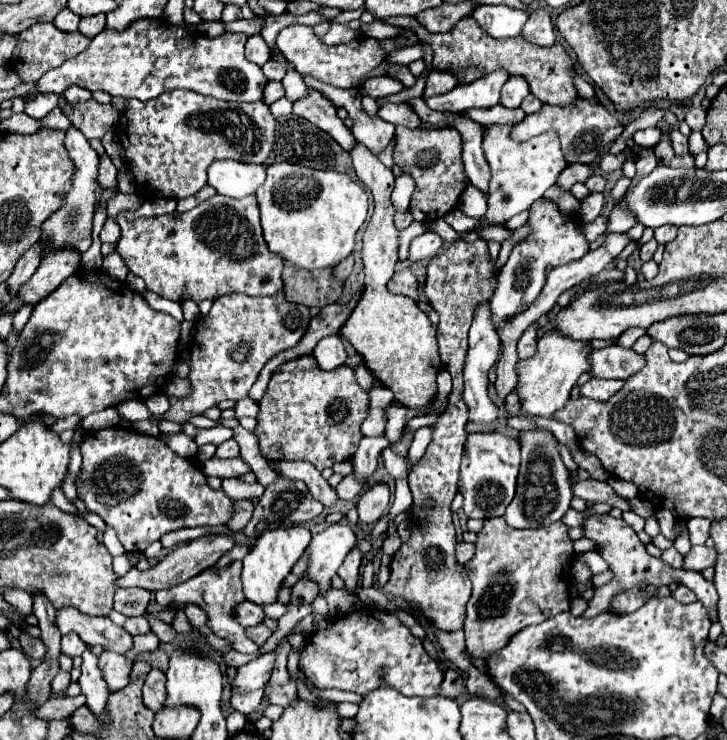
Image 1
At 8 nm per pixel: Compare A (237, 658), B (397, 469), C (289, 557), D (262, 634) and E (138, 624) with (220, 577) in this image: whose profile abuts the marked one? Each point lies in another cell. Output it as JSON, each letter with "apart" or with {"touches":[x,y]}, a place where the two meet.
{"A":{"touches":[245,653]},"B":"apart","C":{"touches":[240,579]},"D":{"touches":[250,638]},"E":"apart"}

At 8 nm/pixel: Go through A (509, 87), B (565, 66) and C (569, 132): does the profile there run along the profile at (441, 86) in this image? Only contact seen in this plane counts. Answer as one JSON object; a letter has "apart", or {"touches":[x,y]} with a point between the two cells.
{"A":"apart","B":{"touches":[447,70]},"C":"apart"}

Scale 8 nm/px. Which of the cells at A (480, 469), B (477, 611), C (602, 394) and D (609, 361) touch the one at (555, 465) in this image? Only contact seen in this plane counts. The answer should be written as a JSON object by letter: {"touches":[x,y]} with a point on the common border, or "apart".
{"A":{"touches":[517,474]},"B":{"touches":[528,527]},"C":"apart","D":"apart"}

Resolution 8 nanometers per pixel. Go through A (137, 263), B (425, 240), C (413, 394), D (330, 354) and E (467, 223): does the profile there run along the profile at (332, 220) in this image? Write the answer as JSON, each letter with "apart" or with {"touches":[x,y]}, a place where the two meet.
{"A":{"touches":[262,232]},"B":"apart","C":{"touches":[363,185]},"D":"apart","E":"apart"}

